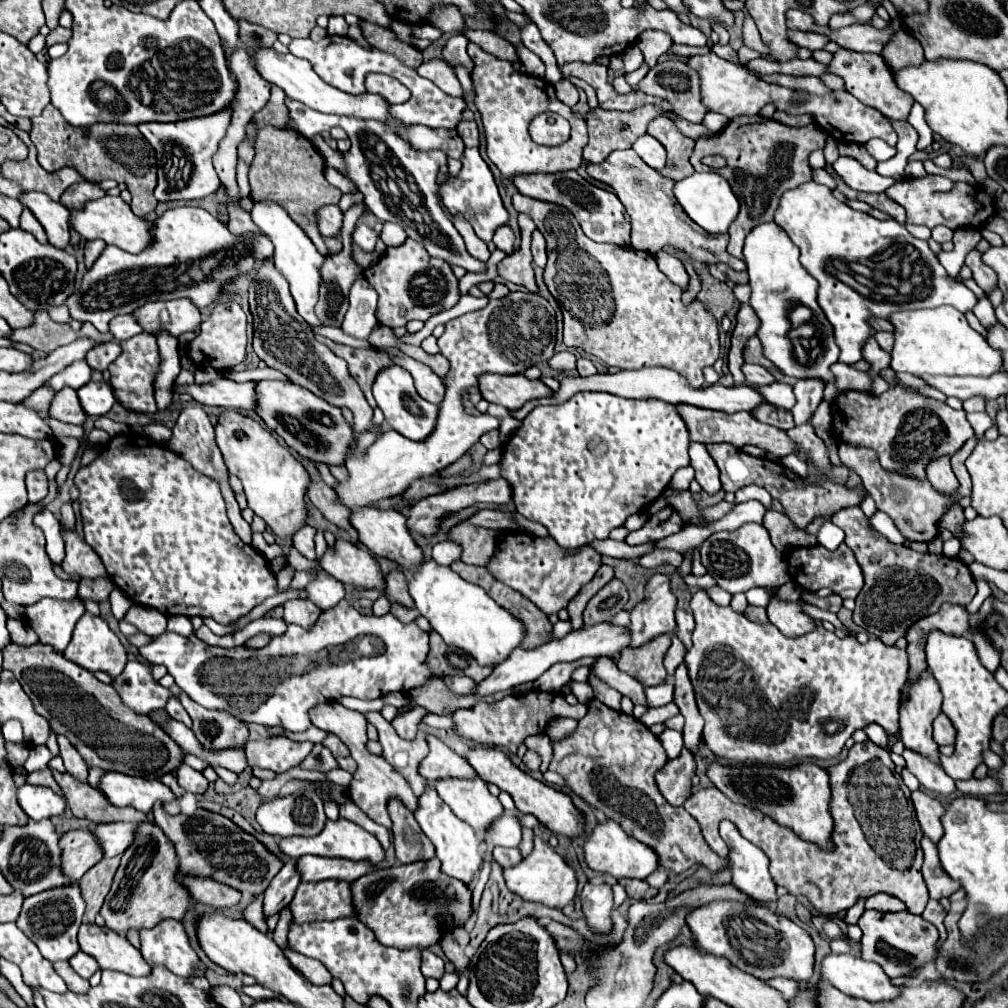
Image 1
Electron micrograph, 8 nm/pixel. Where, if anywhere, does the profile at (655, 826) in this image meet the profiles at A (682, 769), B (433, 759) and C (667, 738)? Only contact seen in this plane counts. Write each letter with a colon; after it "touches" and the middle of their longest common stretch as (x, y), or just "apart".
A: touches (660, 792)
B: apart
C: touches (663, 747)

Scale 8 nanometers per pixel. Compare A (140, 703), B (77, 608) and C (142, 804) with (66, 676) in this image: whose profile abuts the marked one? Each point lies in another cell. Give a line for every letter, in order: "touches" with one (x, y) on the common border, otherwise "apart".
A: touches (125, 704)
B: touches (50, 646)
C: touches (132, 775)

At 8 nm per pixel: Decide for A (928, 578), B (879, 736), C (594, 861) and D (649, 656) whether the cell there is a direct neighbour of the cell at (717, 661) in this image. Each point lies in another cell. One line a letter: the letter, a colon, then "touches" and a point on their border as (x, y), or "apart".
A: touches (881, 640)
B: touches (879, 727)
C: apart
D: apart

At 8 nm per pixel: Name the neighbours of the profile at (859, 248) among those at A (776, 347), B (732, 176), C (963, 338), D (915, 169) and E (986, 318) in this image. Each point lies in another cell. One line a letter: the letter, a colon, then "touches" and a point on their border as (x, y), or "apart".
A: touches (817, 286)
B: touches (784, 192)
C: touches (928, 307)
D: apart
E: touches (972, 291)

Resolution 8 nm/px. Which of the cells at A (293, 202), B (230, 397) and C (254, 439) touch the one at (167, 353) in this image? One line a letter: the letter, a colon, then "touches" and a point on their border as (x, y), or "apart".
A: apart
B: touches (172, 391)
C: apart

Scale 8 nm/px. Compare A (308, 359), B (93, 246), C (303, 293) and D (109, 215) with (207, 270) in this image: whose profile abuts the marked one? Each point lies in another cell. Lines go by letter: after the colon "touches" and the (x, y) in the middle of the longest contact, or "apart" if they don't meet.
A: touches (260, 263)
B: touches (97, 258)
C: touches (271, 241)
D: touches (133, 252)

